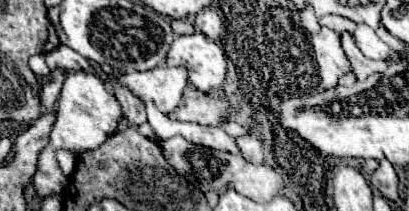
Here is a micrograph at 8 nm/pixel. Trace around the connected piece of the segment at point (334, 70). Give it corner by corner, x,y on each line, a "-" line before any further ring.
322,27
318,33
312,35
312,47
318,61
322,85
326,89
336,87
338,79
350,73
350,61
342,51
340,35
328,27

